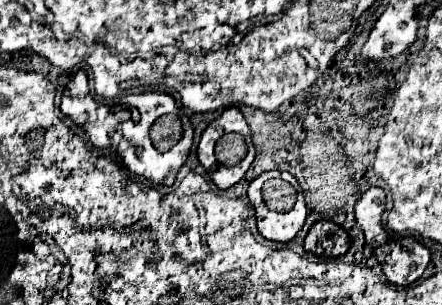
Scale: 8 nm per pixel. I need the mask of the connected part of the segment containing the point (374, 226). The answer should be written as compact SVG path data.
M371 187L367 193L361 195L359 203L355 205L357 223L363 228L366 240L384 243L389 240L383 229L381 216L385 211L385 191L379 187Z

